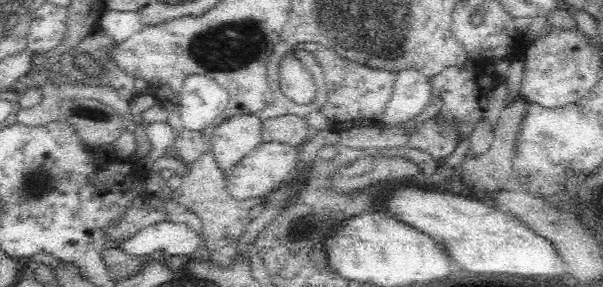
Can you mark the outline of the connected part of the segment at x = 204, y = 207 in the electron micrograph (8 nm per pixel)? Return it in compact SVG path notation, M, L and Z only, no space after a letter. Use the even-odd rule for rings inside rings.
M211 150L187 165L190 170L185 176L182 176L182 184L173 191L172 199L186 206L202 220L202 234L209 250L209 258L214 263L228 268L234 263L234 258L239 252L237 250L238 240L251 220L249 210L253 206L261 204L262 200L260 197L247 198L244 201L234 199L227 190L225 174L217 166Z

